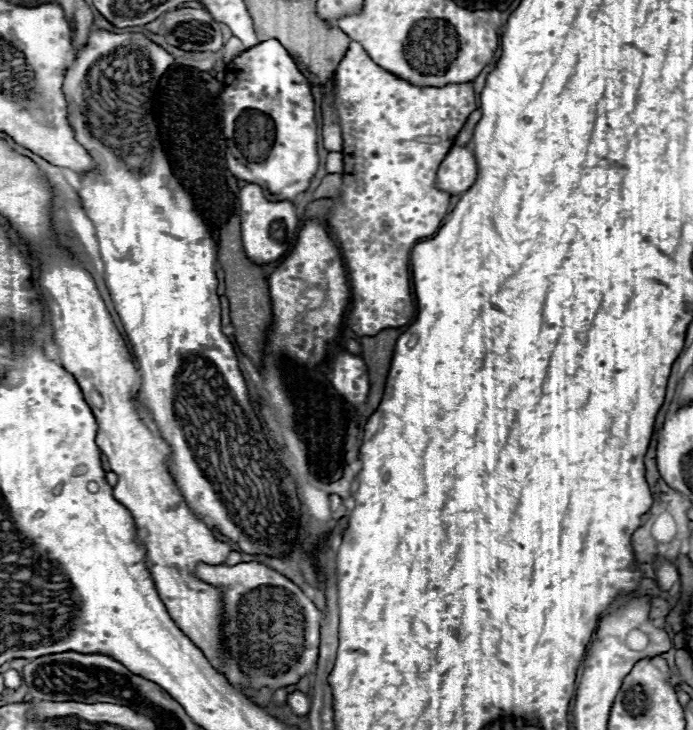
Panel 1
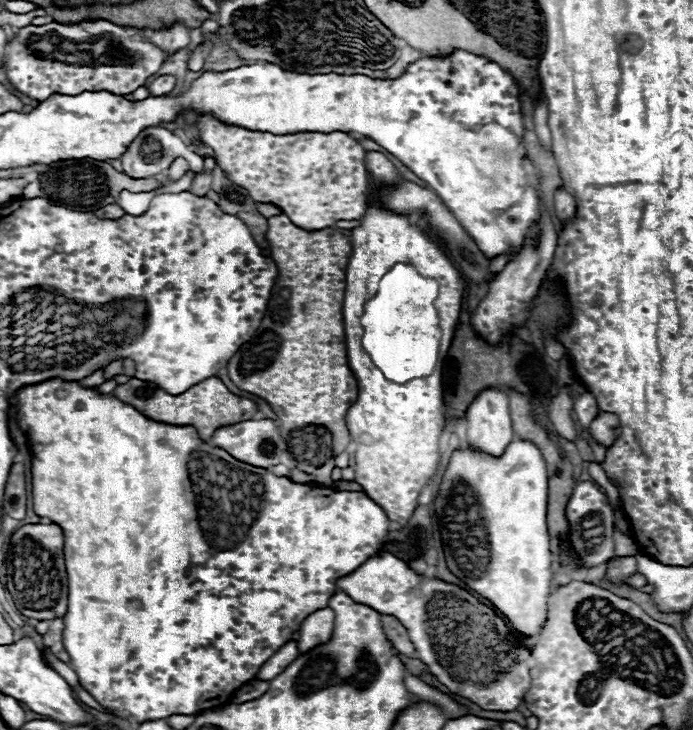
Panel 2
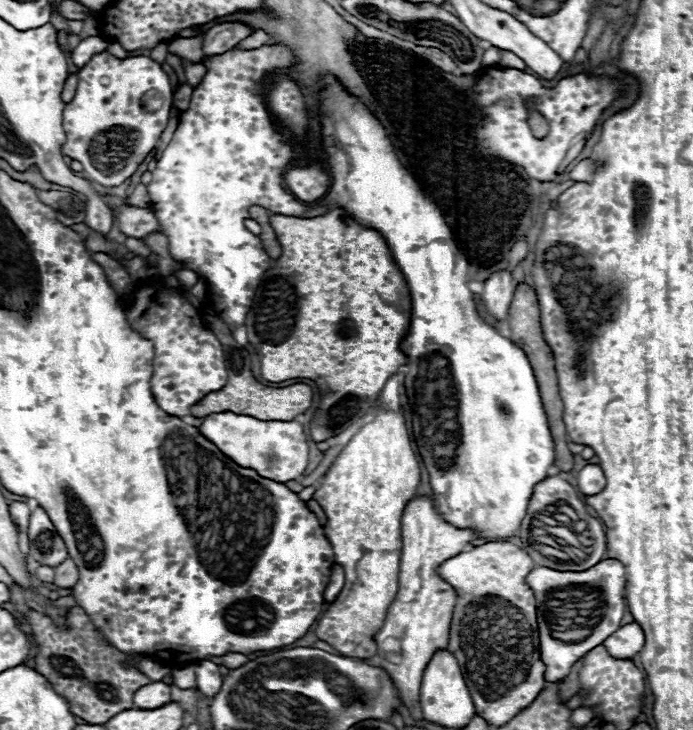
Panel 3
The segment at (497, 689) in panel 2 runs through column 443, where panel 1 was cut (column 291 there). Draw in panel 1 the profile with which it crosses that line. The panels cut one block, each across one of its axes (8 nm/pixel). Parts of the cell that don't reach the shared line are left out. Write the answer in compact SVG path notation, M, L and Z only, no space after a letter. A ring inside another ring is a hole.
M240 562L234 566L196 566L196 576L202 582L208 582L222 590L224 596L224 614L228 616L224 622L224 638L228 650L236 656L236 662L252 678L254 688L272 688L278 690L282 686L296 684L300 676L308 674L316 668L318 646L320 646L320 620L322 612L314 606L314 602L284 574L268 568L262 562Z

